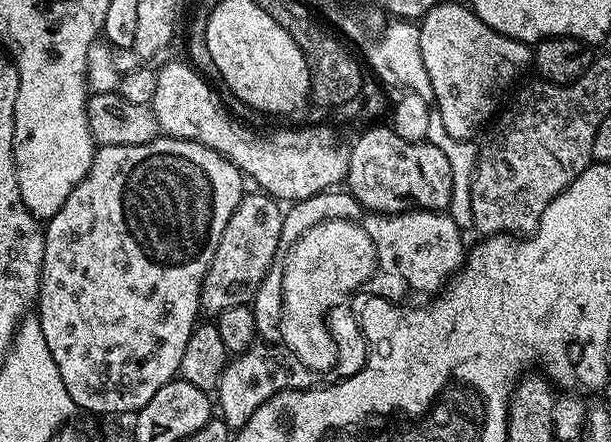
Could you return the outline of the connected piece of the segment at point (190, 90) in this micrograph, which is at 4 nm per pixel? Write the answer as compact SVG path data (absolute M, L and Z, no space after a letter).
M190 62L167 63L157 70L157 93L153 93L150 107L159 122L159 130L164 136L185 141L197 141L217 153L221 153L248 180L256 183L260 192L276 201L296 201L322 195L342 184L347 178L347 157L345 147L339 144L331 127L303 127L300 131L271 131L267 139L250 131L249 126L232 117L221 106L216 92L211 92L212 84L191 65Z

